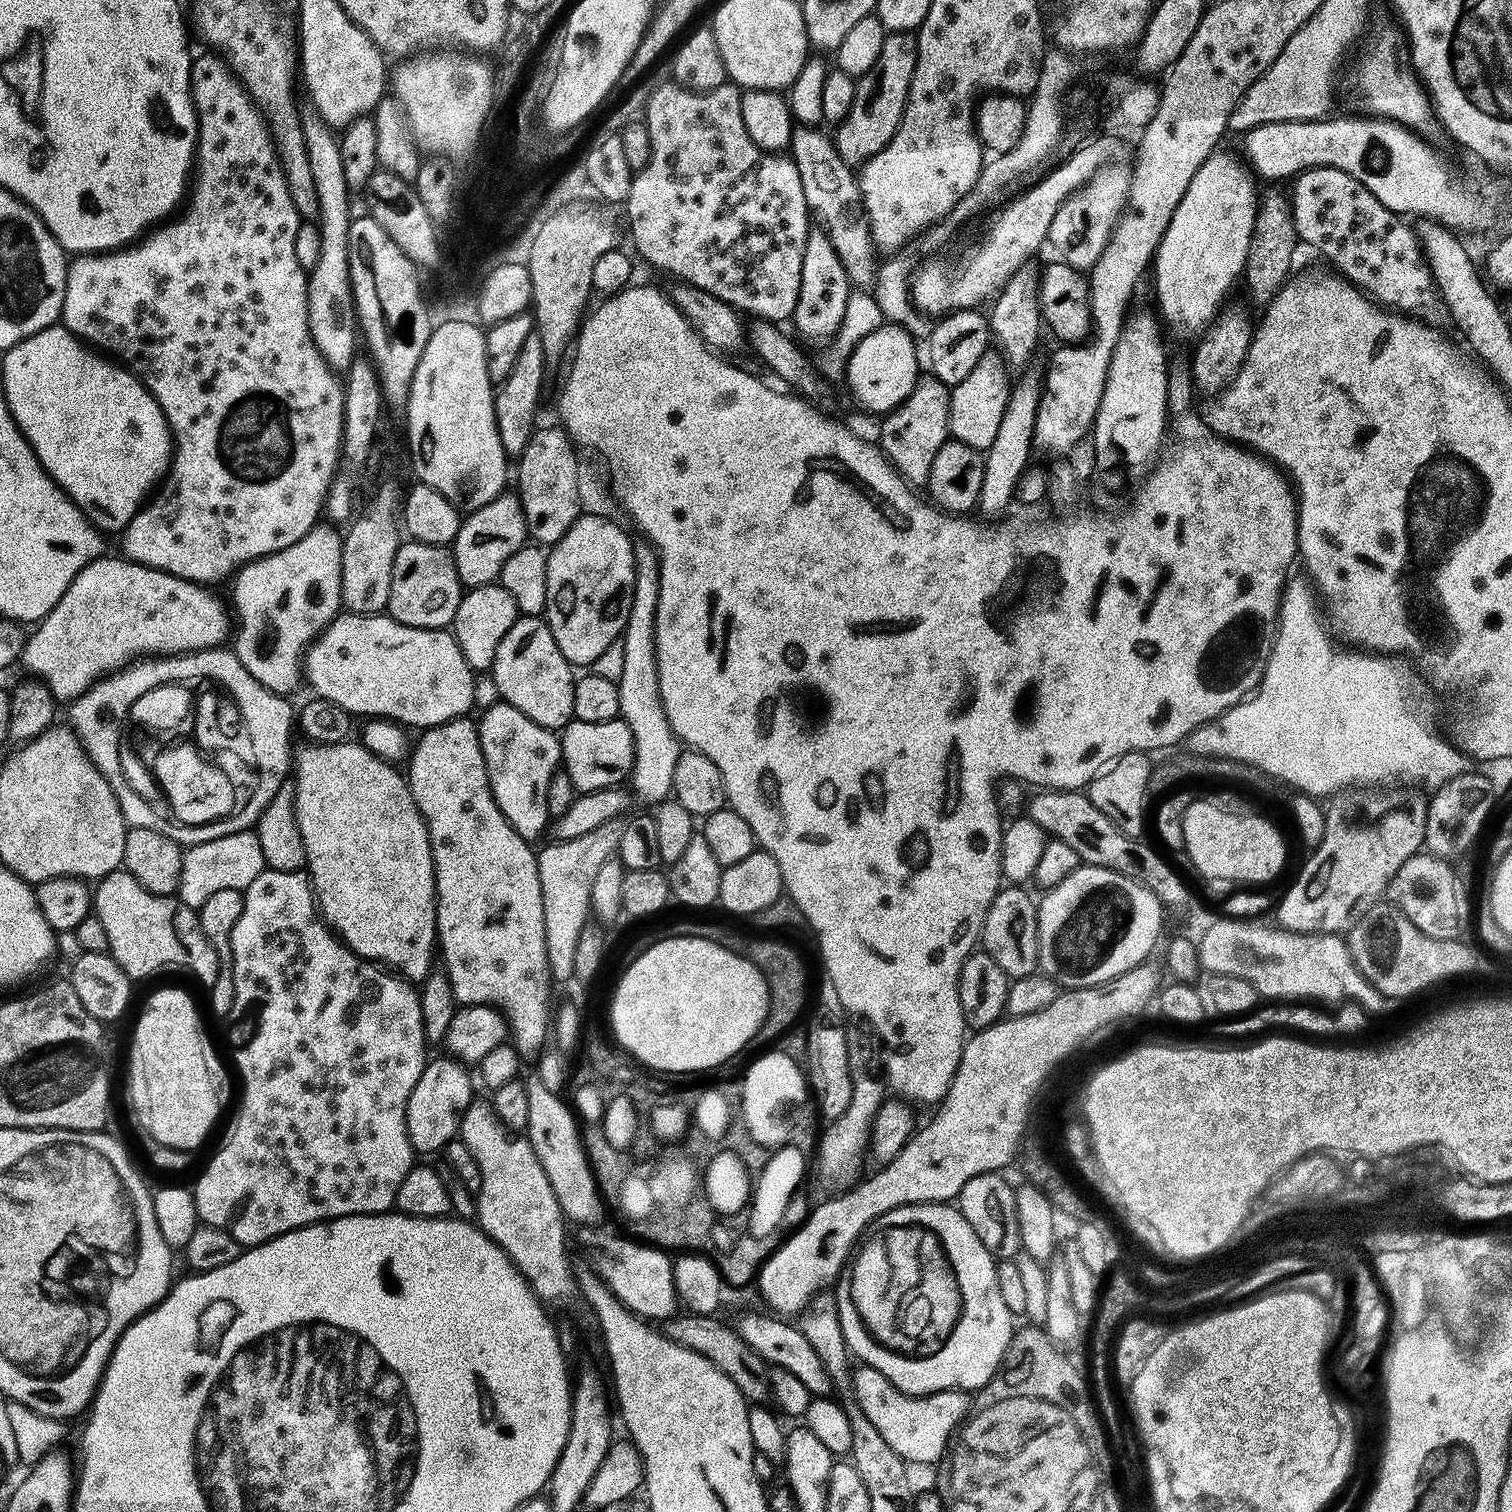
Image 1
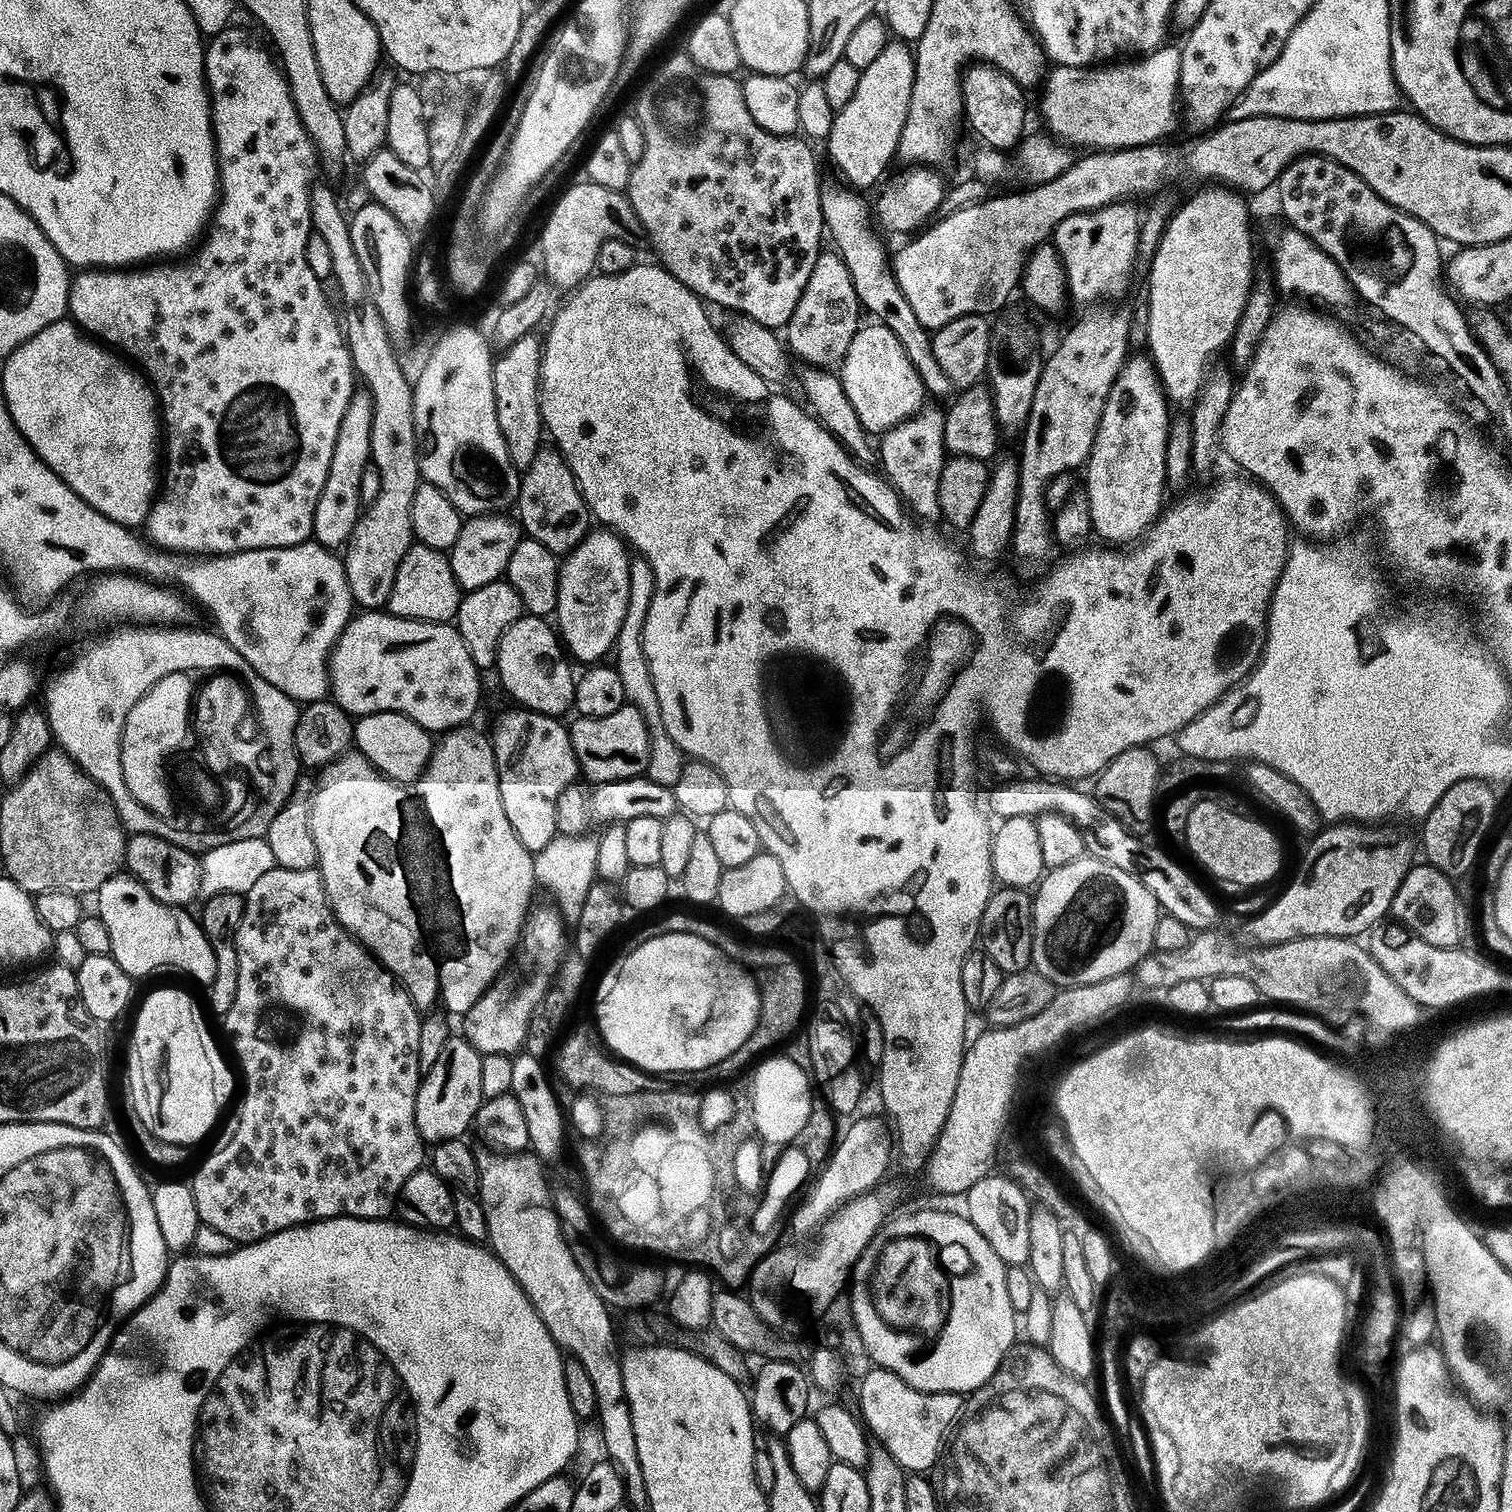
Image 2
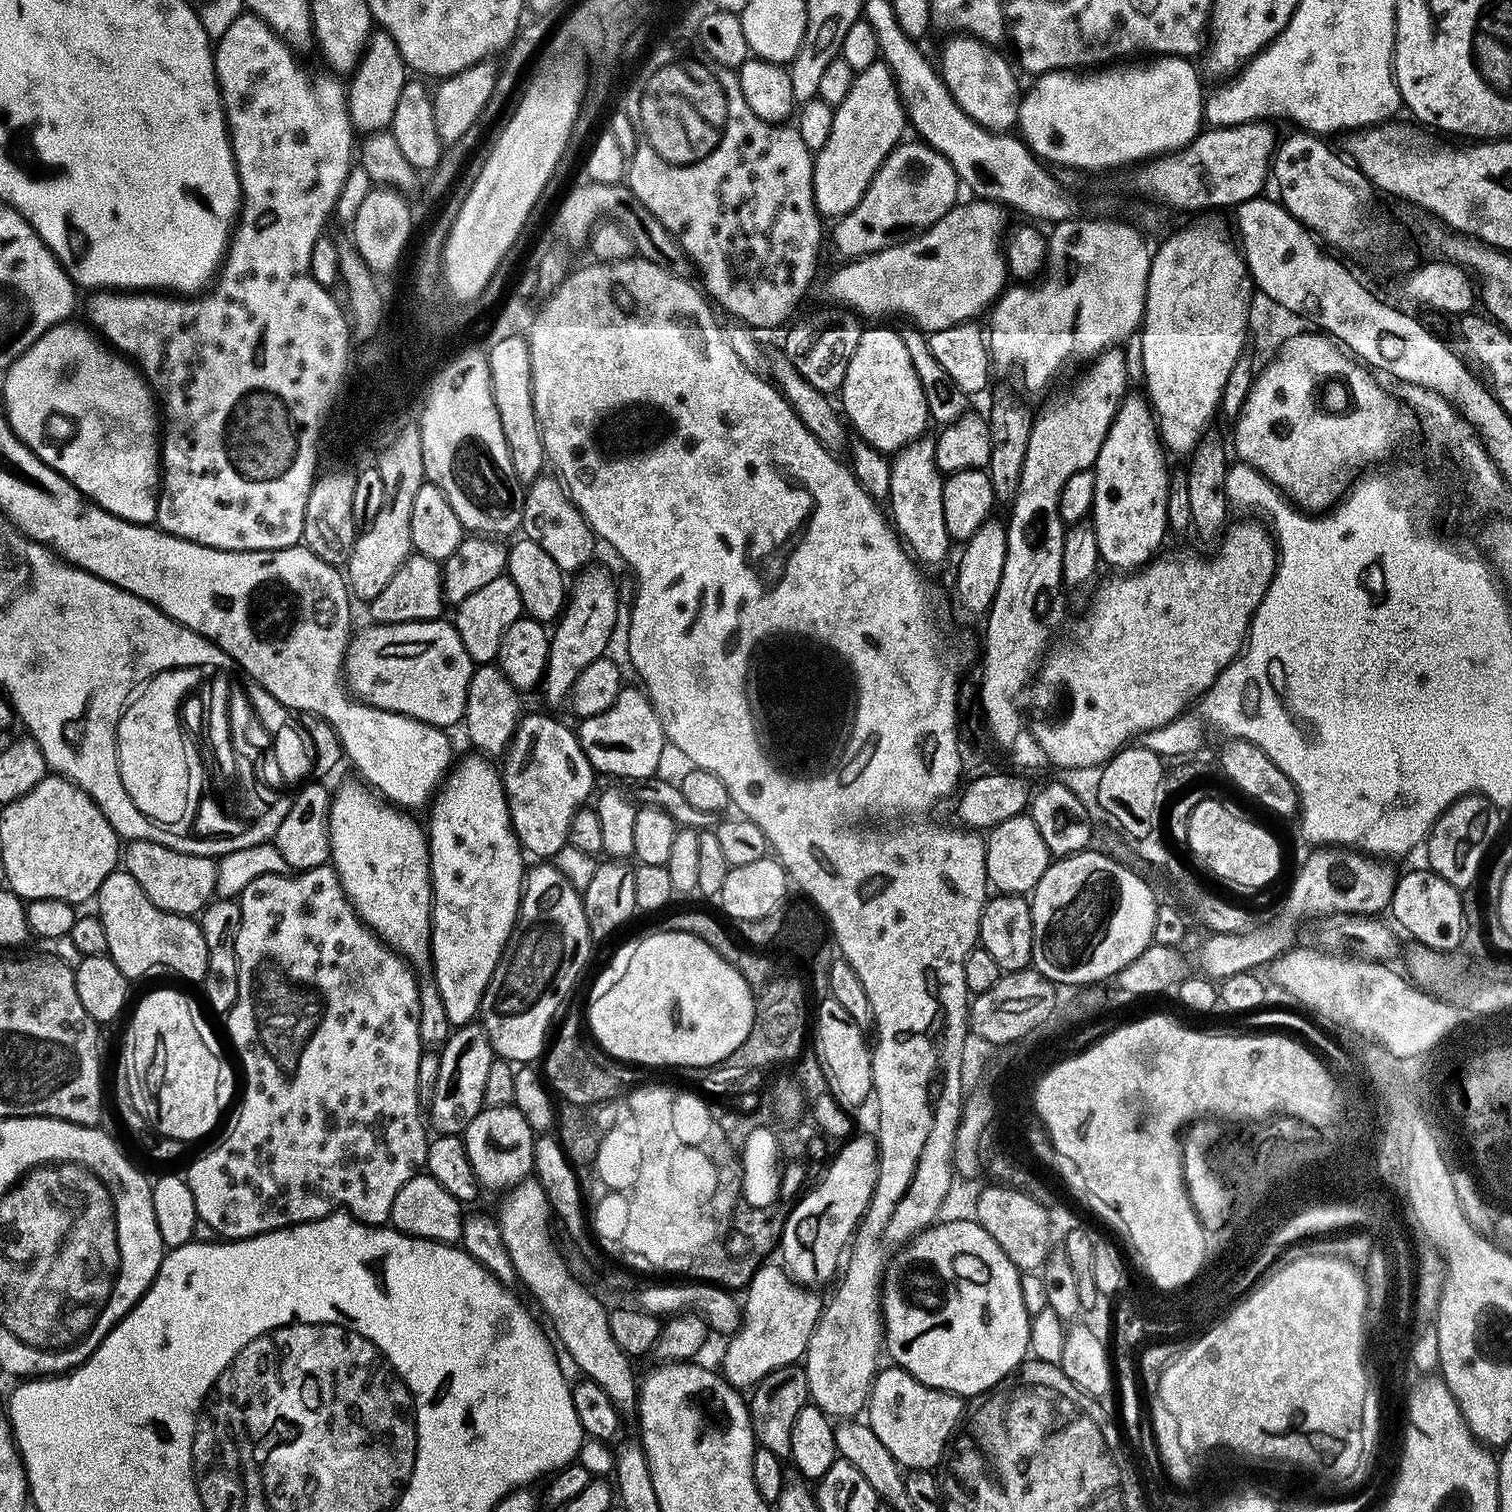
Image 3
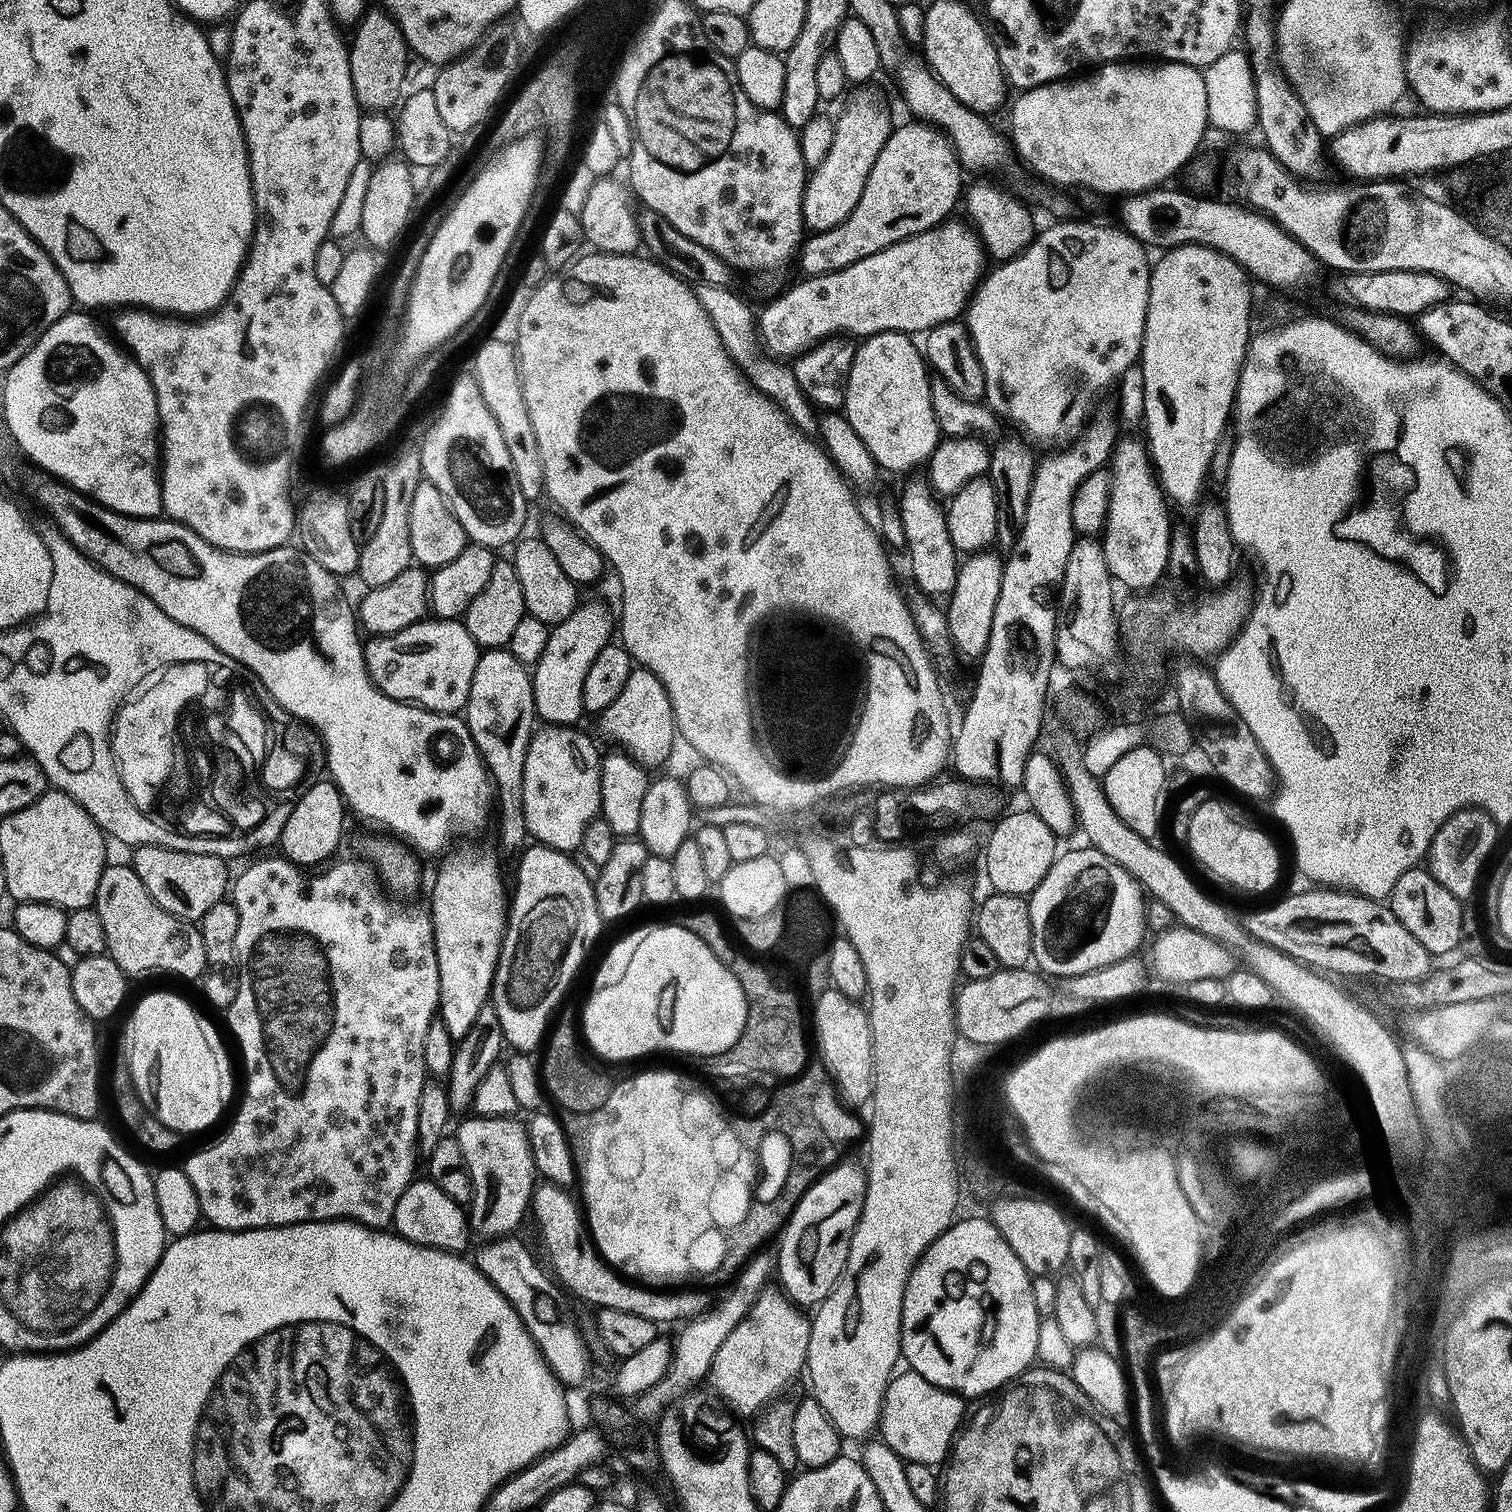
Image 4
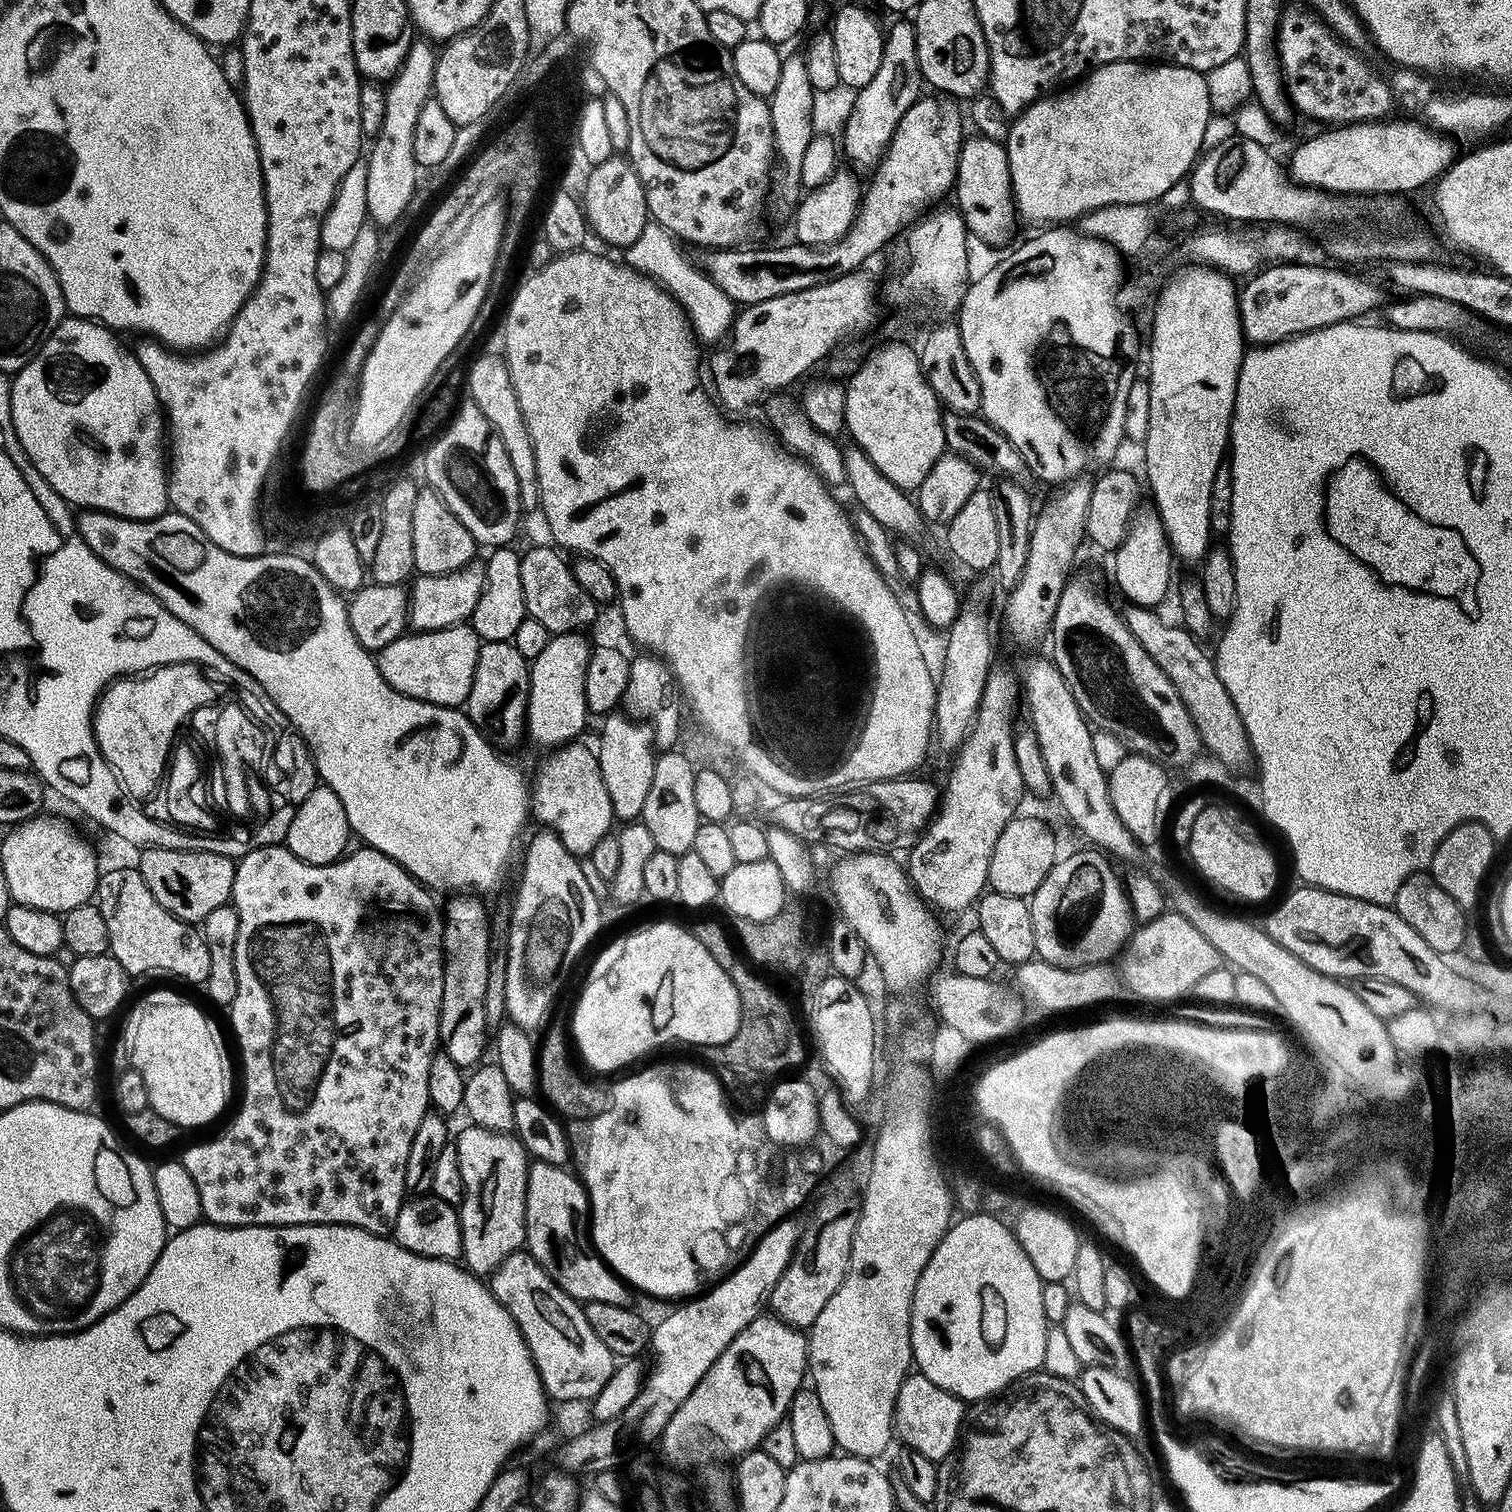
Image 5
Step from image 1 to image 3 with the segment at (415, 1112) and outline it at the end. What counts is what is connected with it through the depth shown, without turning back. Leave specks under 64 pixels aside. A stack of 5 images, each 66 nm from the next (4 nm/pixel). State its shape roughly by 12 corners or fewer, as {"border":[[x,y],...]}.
{"border":[[482,1024],[439,1051],[428,1122],[459,1135],[485,1107],[496,1058]]}

